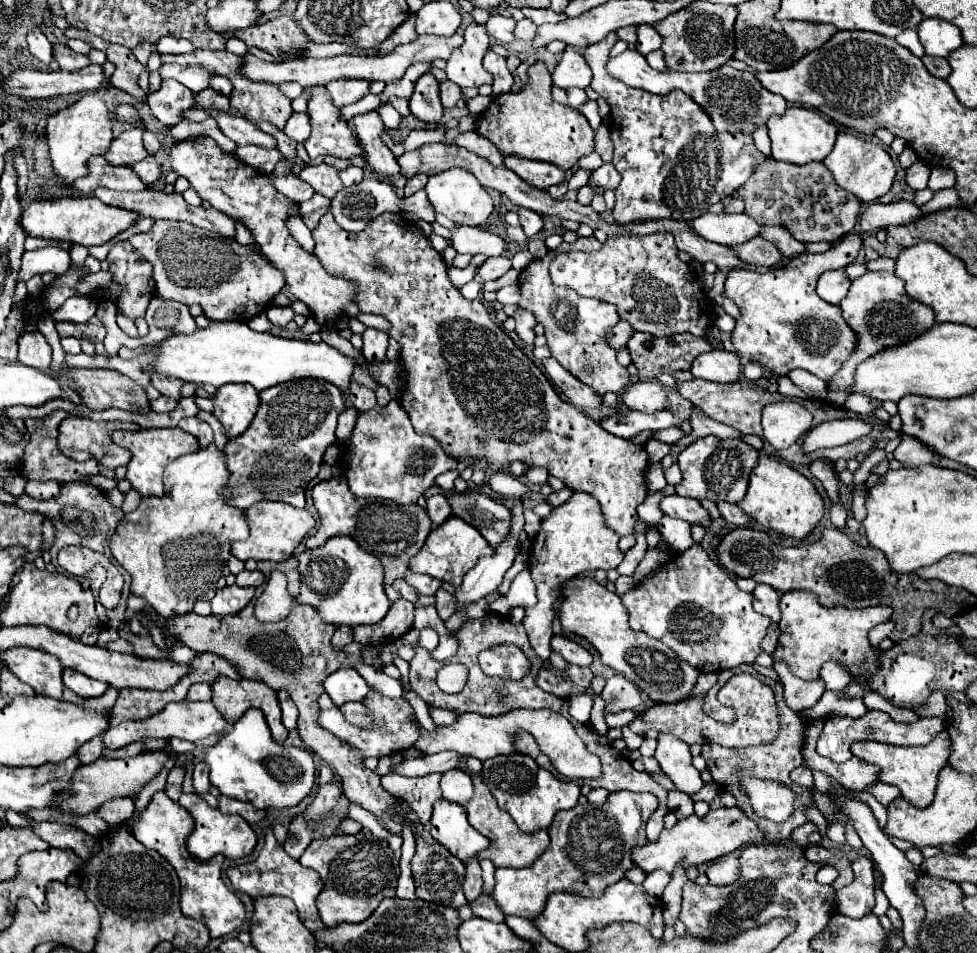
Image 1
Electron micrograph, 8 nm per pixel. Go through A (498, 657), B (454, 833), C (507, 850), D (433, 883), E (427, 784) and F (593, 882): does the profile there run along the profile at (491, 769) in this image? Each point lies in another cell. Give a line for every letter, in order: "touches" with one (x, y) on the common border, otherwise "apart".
A: apart
B: apart
C: touches (507, 811)
D: apart
E: apart
F: touches (560, 811)

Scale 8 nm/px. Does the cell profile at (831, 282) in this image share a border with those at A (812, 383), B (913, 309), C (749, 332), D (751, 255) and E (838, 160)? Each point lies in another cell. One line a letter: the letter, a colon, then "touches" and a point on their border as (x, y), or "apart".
A: apart
B: touches (847, 292)
C: touches (816, 287)
D: apart
E: apart

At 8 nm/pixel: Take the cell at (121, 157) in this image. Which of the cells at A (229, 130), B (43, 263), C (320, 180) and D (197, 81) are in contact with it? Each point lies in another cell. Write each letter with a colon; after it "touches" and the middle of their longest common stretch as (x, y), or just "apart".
A: apart
B: apart
C: apart
D: apart

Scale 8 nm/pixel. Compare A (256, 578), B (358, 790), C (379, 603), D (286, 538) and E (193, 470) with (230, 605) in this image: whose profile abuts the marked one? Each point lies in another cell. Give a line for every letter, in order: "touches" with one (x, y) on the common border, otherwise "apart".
A: touches (244, 586)
B: touches (239, 610)
C: apart
D: apart
E: touches (216, 591)

